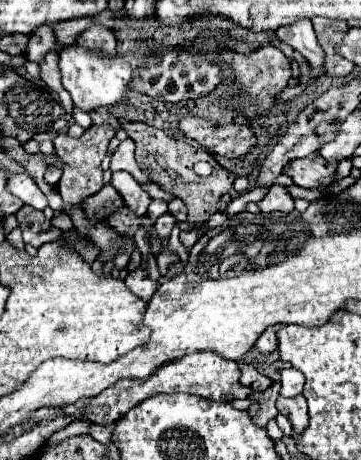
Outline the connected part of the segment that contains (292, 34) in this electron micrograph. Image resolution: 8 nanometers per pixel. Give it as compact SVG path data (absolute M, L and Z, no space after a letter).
M299 20L291 26L283 26L277 32L277 38L285 44L289 44L293 50L297 50L309 64L311 76L321 78L323 72L323 48L319 46L311 20Z

